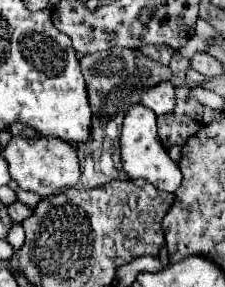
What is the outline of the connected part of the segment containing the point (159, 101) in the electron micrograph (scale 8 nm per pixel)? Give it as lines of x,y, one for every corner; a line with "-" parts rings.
167,80
167,82
161,82
159,86
151,88
151,90
145,90
141,104
151,108
155,114
171,112
175,108
175,88
173,88
173,84

